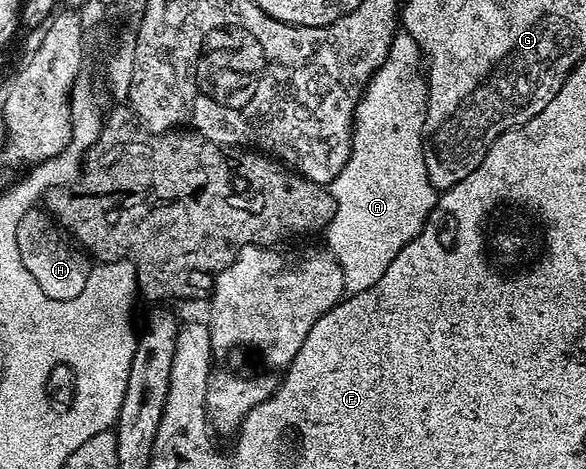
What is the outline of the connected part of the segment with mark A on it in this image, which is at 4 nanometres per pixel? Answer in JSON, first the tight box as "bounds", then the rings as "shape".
{"bounds":[325,31,437,294],"shape":[[[400,31],[396,33],[393,39],[391,50],[385,59],[385,63],[372,75],[371,82],[367,84],[367,88],[363,90],[363,95],[357,103],[355,123],[351,130],[351,154],[341,171],[341,175],[337,175],[337,179],[333,179],[329,186],[335,200],[335,214],[325,230],[325,238],[327,237],[326,248],[334,255],[341,267],[343,287],[348,294],[360,293],[369,287],[373,287],[377,283],[377,279],[381,279],[381,275],[385,275],[385,267],[389,267],[389,263],[393,263],[393,259],[397,259],[397,251],[401,251],[401,247],[405,247],[405,243],[412,241],[422,231],[423,224],[427,222],[427,216],[433,211],[437,200],[437,190],[429,179],[429,171],[425,167],[425,155],[423,154],[423,124],[426,118],[427,79],[424,70],[421,68],[419,44],[406,31]]]}

